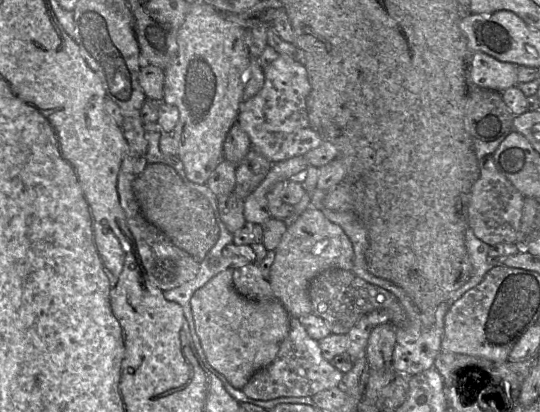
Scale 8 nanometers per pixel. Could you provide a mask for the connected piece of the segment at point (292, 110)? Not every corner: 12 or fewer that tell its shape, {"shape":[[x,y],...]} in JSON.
{"shape":[[278,55],[236,123],[272,164],[322,142],[306,69]]}

